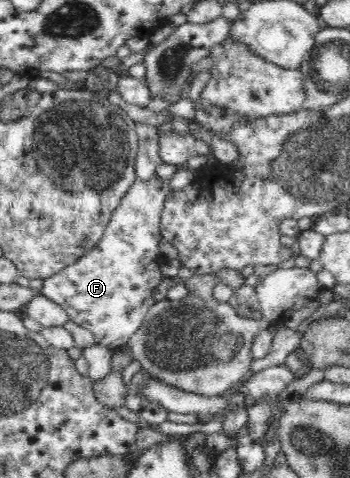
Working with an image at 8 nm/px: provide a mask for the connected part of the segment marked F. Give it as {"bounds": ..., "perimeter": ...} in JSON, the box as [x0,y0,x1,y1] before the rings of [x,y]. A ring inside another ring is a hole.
{"bounds":[41,175,172,348],"perimeter":[[[156,175],[146,182],[136,179],[114,210],[98,246],[73,265],[68,265],[61,273],[44,280],[41,295],[60,305],[69,316],[69,321],[89,329],[94,334],[96,344],[111,348],[127,345],[130,337],[144,323],[150,307],[154,304],[155,289],[164,281],[160,273],[164,260],[159,254],[162,241],[160,221],[164,203],[172,190],[169,180],[164,181]]]}

